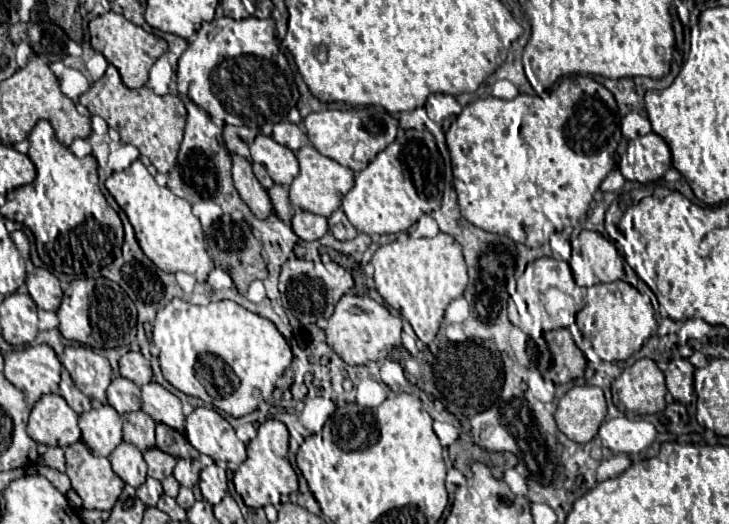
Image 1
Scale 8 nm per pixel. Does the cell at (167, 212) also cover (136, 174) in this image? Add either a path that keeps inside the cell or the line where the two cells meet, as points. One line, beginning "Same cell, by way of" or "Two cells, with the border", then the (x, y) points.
Same cell, by way of (164, 206)

